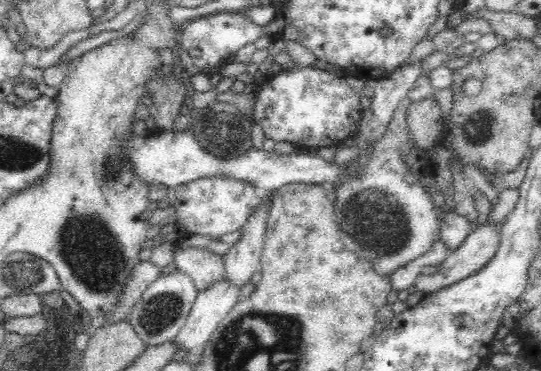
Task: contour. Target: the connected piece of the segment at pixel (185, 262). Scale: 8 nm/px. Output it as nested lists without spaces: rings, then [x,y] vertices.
[[[179,240],[173,249],[172,264],[175,269],[191,276],[198,291],[203,291],[215,281],[226,277],[224,256],[208,250],[208,246],[184,246]]]

